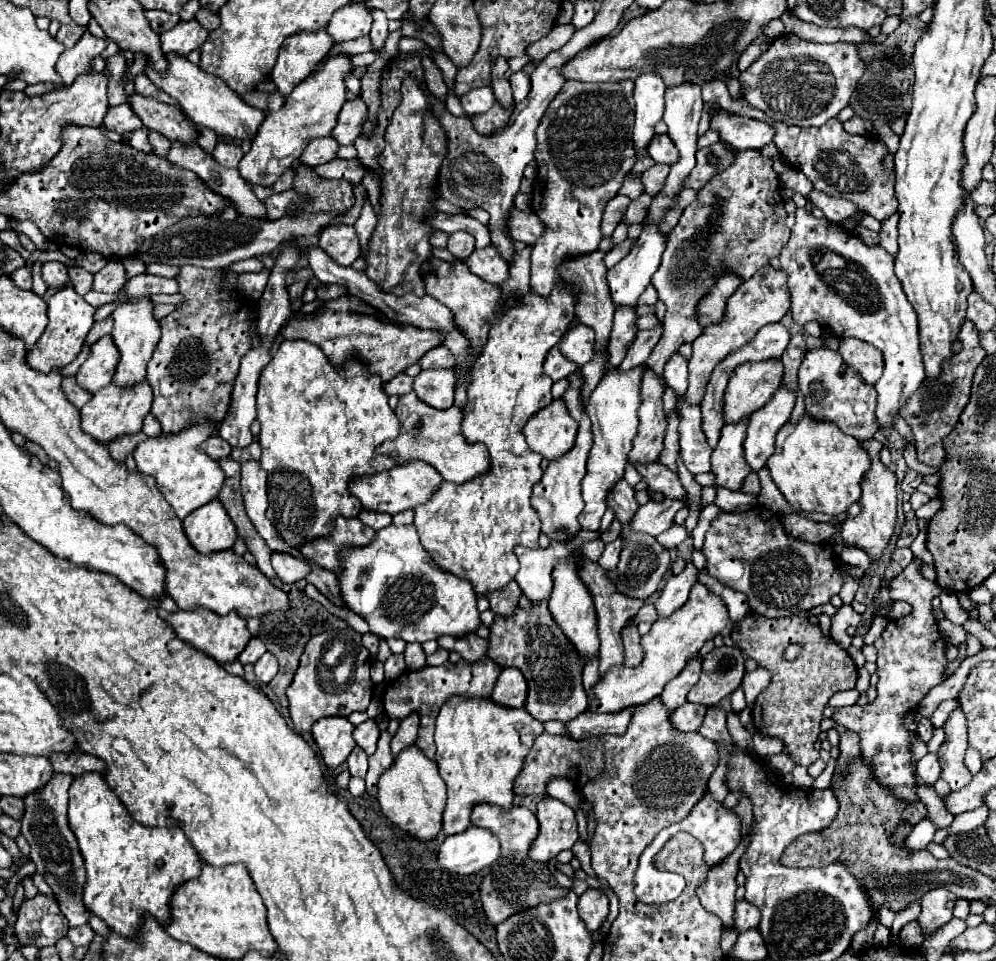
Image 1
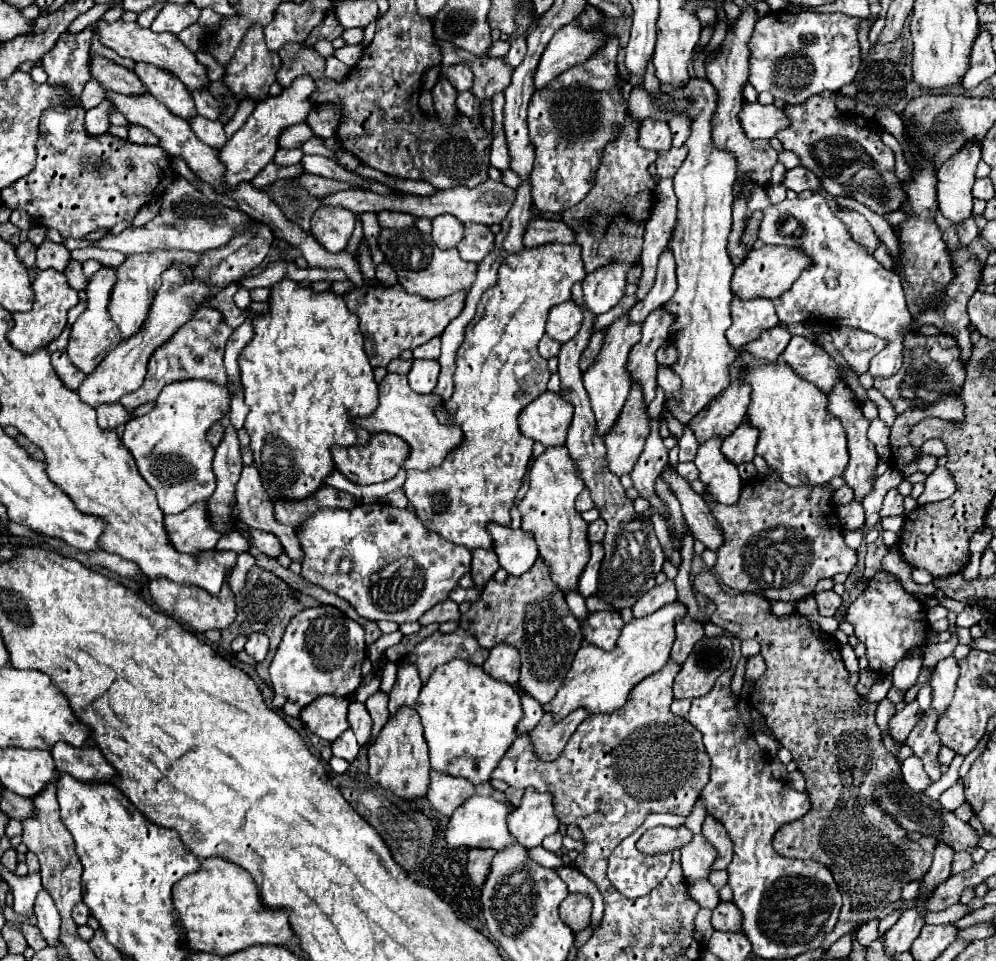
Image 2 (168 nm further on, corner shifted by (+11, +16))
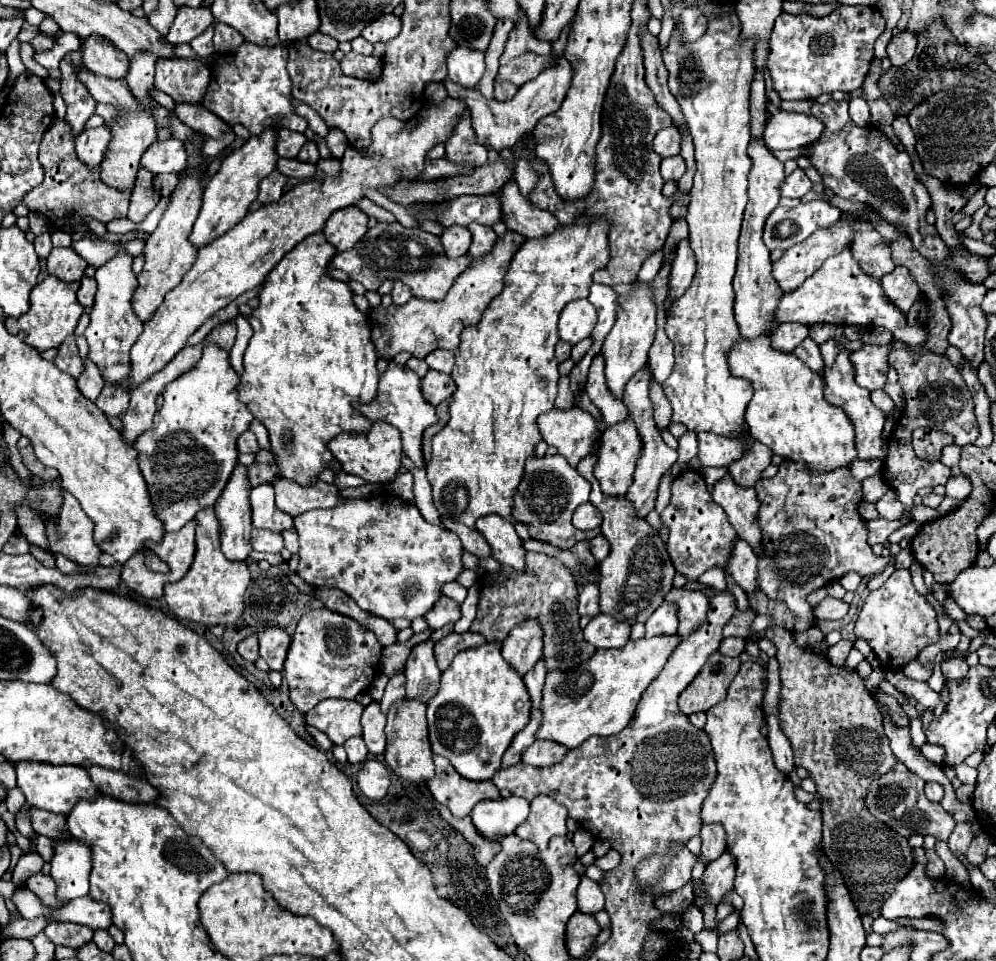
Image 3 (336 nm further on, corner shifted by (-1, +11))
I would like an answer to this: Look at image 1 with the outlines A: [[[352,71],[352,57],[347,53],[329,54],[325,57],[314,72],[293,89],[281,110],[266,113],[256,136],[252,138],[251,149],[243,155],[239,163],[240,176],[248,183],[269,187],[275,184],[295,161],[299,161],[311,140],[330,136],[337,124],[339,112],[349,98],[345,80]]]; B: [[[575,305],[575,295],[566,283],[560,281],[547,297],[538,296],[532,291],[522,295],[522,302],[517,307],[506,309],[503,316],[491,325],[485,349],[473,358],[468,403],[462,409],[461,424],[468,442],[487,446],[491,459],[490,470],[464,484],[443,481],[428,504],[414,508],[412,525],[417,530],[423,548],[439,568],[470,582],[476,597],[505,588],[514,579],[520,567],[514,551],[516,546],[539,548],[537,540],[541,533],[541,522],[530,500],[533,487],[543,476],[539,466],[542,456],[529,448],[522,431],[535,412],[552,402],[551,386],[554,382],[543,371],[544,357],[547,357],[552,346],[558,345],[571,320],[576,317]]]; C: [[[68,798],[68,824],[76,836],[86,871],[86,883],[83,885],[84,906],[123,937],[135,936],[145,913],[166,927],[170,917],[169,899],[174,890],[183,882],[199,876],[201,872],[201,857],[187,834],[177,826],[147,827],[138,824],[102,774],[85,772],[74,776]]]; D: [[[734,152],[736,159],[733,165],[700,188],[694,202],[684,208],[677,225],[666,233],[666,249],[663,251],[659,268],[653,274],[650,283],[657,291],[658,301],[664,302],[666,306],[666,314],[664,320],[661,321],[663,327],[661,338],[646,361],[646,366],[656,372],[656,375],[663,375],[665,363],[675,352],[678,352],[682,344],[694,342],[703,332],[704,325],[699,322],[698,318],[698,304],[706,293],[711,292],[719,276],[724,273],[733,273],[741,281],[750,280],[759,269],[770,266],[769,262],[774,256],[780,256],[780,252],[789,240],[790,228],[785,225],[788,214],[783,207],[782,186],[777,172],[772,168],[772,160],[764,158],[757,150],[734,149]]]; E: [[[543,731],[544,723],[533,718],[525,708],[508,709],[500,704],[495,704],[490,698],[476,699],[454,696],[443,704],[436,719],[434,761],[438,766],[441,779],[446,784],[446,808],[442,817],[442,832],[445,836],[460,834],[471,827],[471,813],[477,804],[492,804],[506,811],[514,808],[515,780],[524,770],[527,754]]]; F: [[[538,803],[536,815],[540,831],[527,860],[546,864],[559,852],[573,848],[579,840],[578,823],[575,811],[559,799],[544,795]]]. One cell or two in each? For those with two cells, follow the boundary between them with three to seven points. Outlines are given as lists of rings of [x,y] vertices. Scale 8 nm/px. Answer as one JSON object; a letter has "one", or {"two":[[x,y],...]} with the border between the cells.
{"A":"one","B":"one","C":"one","D":"one","E":"one","F":"one"}

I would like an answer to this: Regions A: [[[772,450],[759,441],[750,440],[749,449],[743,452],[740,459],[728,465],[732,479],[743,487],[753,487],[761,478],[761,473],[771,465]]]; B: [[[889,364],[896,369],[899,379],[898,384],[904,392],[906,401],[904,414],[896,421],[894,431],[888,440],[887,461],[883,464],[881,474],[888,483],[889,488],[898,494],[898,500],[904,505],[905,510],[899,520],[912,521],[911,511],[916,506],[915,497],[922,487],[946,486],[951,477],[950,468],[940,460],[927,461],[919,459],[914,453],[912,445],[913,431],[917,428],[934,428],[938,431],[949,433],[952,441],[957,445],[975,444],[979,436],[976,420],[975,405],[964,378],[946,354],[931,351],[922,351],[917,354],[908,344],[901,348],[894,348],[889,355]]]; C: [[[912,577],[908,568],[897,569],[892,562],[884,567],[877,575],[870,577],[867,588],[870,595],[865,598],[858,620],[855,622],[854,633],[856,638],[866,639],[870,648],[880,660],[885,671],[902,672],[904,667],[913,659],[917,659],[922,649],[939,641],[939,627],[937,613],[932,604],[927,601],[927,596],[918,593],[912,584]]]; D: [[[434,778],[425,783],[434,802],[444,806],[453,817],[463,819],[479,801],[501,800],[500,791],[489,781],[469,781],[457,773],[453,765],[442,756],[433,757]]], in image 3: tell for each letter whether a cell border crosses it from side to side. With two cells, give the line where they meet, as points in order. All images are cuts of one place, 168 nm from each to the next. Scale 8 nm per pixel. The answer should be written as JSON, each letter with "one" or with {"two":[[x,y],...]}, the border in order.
{"A":"one","B":"one","C":{"two":[[896,568],[878,588],[870,591]]},"D":"one"}

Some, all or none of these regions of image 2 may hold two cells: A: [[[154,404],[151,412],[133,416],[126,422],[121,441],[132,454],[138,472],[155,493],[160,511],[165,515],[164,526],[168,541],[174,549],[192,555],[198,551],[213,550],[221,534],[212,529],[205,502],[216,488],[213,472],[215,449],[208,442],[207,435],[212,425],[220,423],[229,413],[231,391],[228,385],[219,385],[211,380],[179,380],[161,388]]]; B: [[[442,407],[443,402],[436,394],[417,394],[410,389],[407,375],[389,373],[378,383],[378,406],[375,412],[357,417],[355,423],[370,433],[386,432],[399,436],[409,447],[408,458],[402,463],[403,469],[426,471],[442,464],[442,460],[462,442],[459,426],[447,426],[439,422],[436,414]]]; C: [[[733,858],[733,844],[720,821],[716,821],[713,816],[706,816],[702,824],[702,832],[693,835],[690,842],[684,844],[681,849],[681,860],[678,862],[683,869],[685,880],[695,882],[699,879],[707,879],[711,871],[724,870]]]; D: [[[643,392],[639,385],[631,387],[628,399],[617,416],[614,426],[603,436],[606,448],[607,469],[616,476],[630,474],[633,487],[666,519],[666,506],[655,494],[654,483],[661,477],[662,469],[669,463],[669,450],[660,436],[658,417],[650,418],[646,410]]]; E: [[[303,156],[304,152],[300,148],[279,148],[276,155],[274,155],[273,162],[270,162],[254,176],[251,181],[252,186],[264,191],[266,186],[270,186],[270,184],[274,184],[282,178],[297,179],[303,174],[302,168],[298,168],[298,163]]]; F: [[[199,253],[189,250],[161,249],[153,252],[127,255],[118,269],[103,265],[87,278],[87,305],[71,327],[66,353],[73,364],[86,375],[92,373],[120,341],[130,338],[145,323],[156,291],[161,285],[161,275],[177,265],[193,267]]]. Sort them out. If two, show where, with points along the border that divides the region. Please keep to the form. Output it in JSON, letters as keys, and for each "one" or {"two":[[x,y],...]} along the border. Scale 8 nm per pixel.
{"A":{"two":[[204,501],[196,501],[178,513],[165,515]]},"B":"one","C":{"two":[[700,833],[711,844],[716,853],[710,866],[711,870]]},"D":{"two":[[650,418],[649,432],[630,473]]},"E":{"two":[[273,160],[279,165],[297,164]]},"F":{"two":[[116,269],[116,281],[110,292],[107,309],[111,320],[119,329],[122,339]]}}

